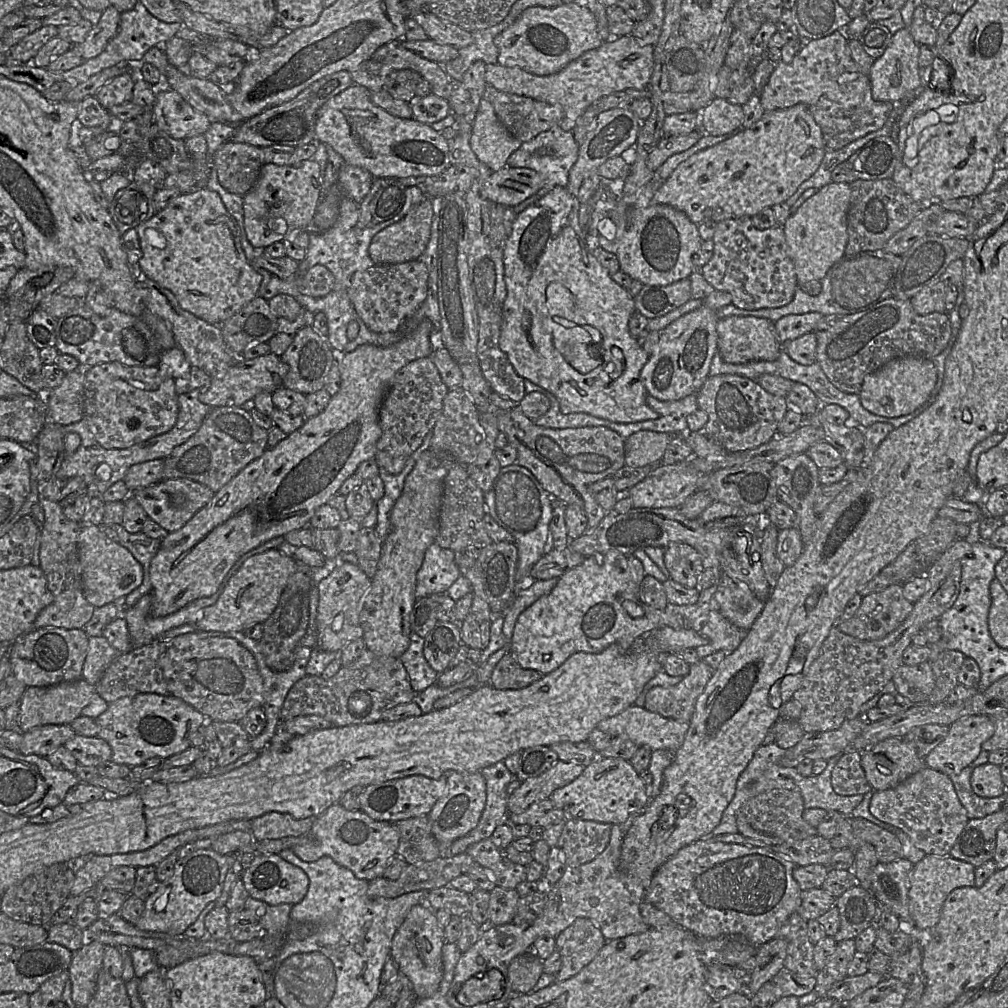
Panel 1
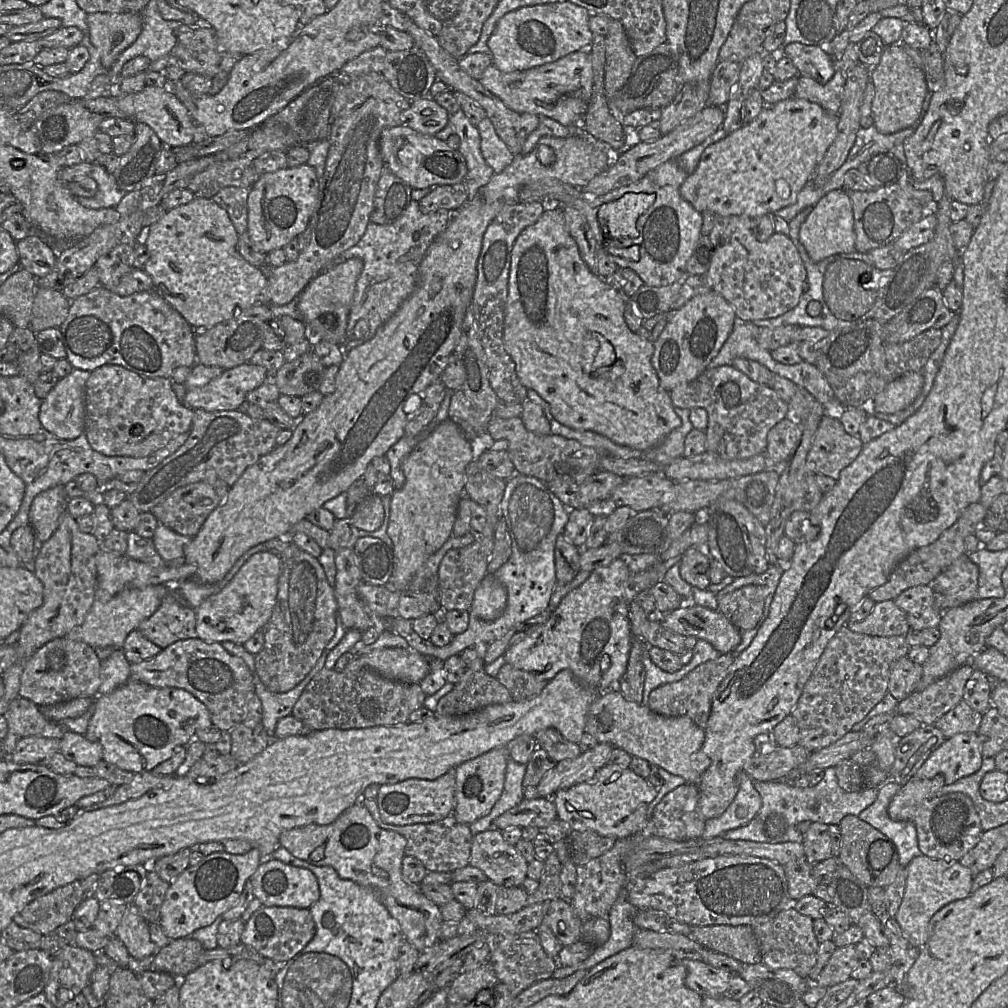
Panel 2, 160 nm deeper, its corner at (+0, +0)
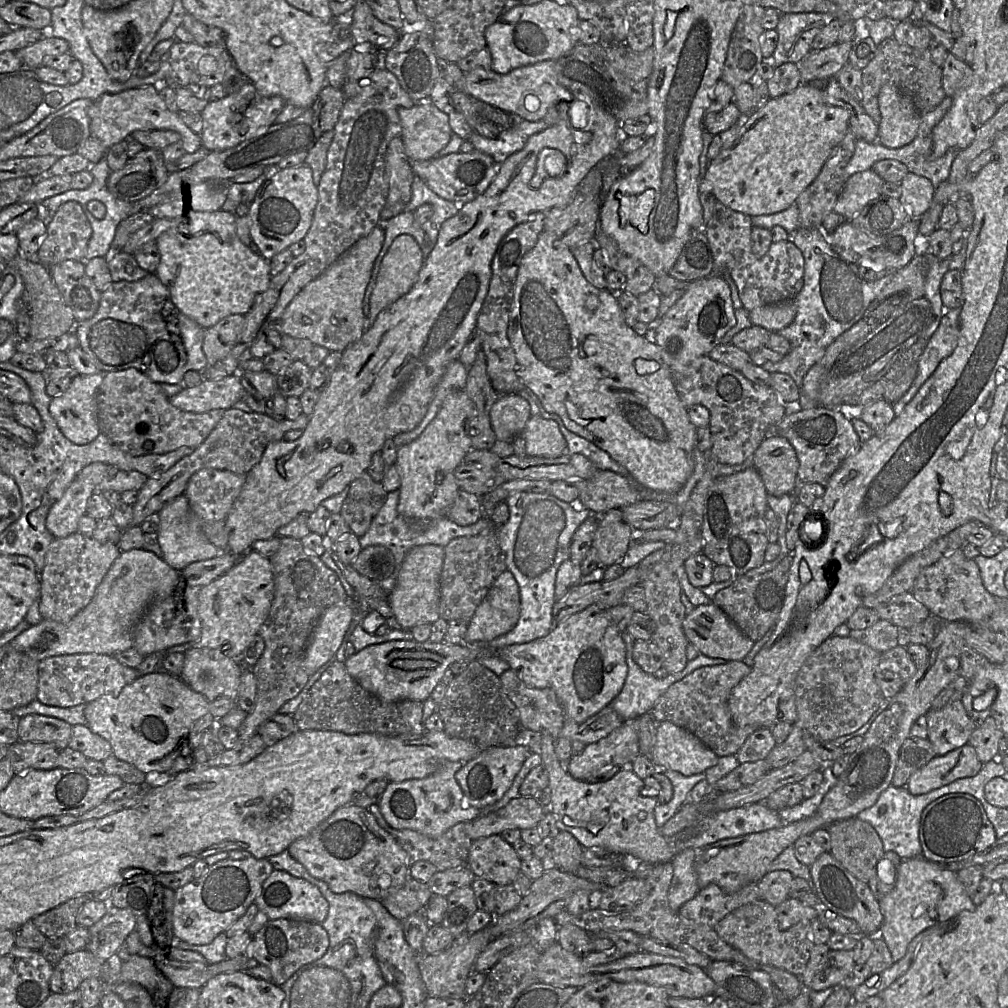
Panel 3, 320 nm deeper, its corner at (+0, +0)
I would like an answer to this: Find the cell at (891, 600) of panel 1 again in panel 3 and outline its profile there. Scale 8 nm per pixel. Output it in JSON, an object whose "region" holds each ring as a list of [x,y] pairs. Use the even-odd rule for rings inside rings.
{"region":[[[879,619],[868,628],[862,630],[855,629],[850,632],[852,638],[880,653],[885,653],[899,646],[898,634],[899,627],[883,619]]]}

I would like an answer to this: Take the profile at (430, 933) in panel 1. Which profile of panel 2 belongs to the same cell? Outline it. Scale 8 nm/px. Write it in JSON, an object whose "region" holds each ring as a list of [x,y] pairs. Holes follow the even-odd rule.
{"region":[[[360,802],[347,808],[331,824],[310,824],[288,830],[280,836],[280,845],[294,857],[317,866],[330,866],[341,878],[373,890],[398,921],[404,940],[422,952],[439,941],[443,918],[440,907],[422,894],[420,884],[409,883],[403,877],[406,844],[403,835],[382,829]]]}

